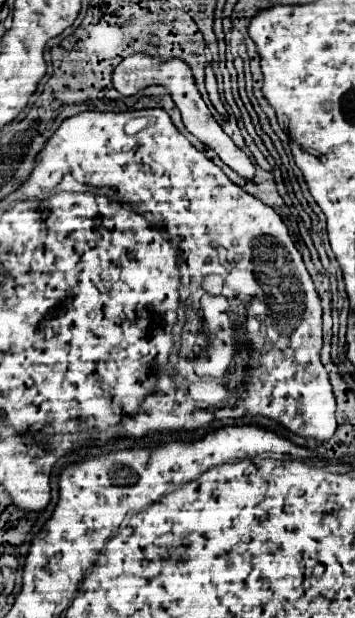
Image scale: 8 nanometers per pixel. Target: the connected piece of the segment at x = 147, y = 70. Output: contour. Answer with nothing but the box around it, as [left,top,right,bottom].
[113,53,255,179]

